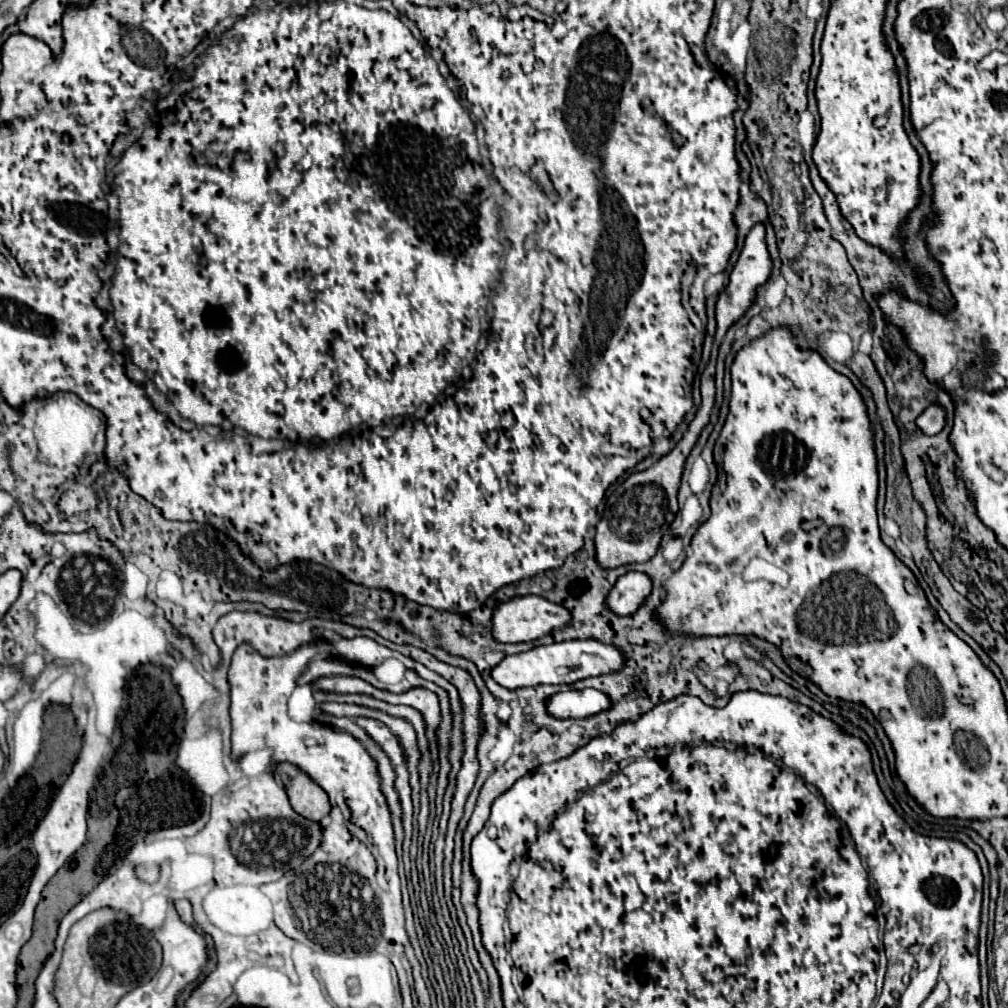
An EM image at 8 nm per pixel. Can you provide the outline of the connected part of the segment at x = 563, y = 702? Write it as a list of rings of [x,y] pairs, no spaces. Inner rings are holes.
[[[594,688],[558,692],[546,700],[546,712],[554,718],[586,718],[610,708],[608,696]]]

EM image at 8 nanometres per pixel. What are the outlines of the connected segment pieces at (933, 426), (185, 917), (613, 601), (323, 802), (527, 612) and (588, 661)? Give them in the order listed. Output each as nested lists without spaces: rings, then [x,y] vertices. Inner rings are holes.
[[[938,404],[928,406],[916,420],[916,426],[926,432],[926,436],[934,436],[944,428],[944,410]]]
[[[176,900],[176,902],[174,902],[174,908],[176,908],[176,912],[178,912],[178,916],[180,916],[180,920],[182,920],[182,922],[186,922],[186,924],[194,926],[192,908],[190,908],[190,902],[188,902],[188,900]]]
[[[626,572],[616,580],[610,596],[606,596],[606,608],[610,608],[610,612],[614,612],[616,616],[628,616],[638,610],[650,590],[652,582],[646,574]]]
[[[288,762],[274,764],[274,772],[280,774],[294,812],[314,822],[320,822],[330,814],[330,802],[326,792],[318,784],[314,784],[304,772],[300,772],[296,766]]]
[[[518,596],[498,604],[492,616],[492,636],[496,642],[530,642],[544,634],[550,634],[554,628],[560,628],[570,622],[570,612],[564,606],[558,606],[542,596]]]
[[[570,640],[570,642],[558,642],[548,646],[536,646],[528,652],[506,656],[498,666],[492,668],[490,676],[496,684],[516,690],[526,686],[540,686],[540,684],[572,684],[582,678],[600,676],[616,672],[624,666],[624,658],[618,648],[612,644],[602,644],[598,640]]]

